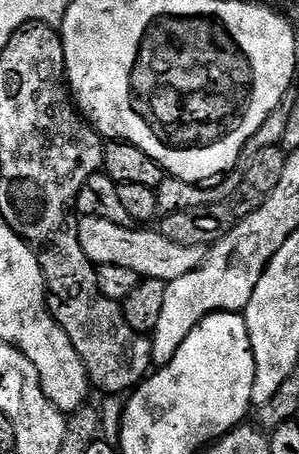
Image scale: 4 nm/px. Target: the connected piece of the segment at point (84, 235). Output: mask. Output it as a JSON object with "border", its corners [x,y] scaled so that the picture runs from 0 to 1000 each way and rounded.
{"border":[[[274,478],[261,491],[268,544],[281,544],[281,562],[314,577],[318,586],[385,584],[428,588],[428,597],[455,597],[465,612],[535,615],[548,621],[602,615],[602,606],[629,606],[629,597],[656,597],[682,579],[696,555],[692,542],[615,544],[602,535],[575,535],[535,509],[515,513],[502,500],[418,504],[388,491],[361,491],[361,482]]]}

